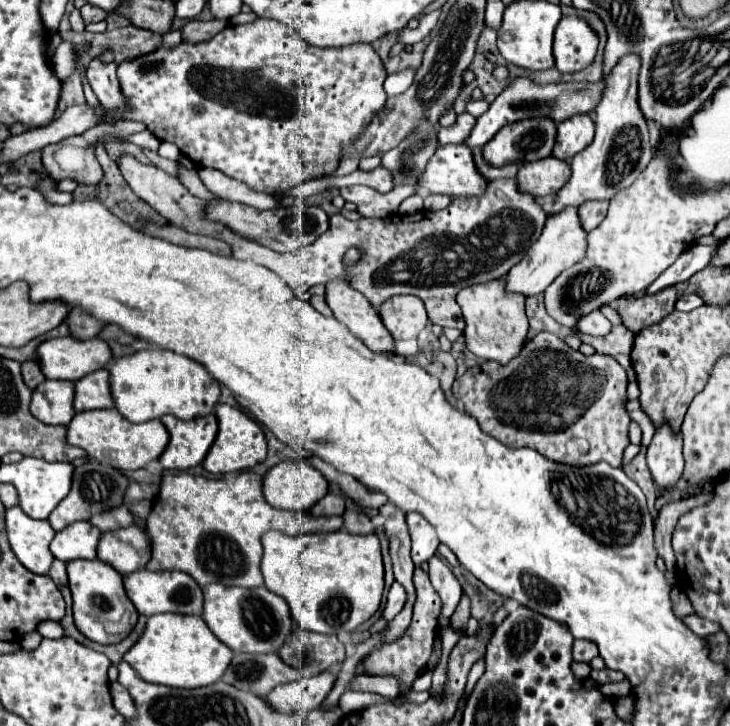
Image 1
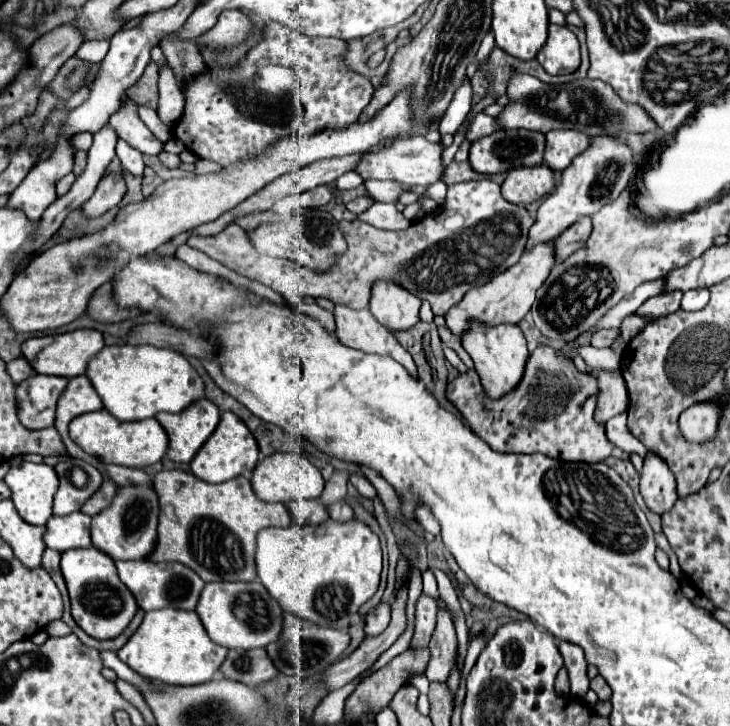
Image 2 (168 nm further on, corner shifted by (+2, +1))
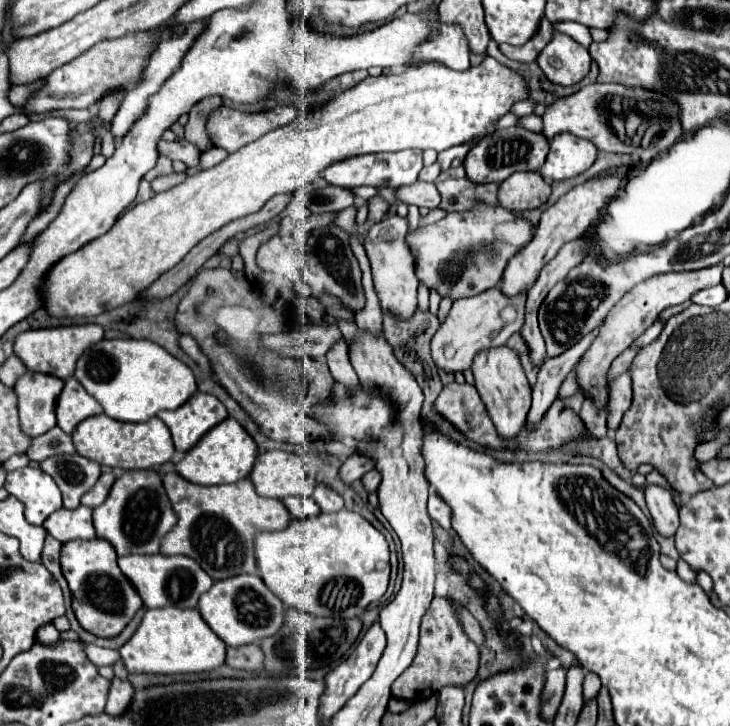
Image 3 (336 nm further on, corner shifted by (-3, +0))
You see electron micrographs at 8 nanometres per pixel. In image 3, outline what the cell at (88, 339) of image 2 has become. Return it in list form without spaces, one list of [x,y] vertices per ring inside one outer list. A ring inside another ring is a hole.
[[[78,324],[78,326],[58,326],[58,328],[44,328],[44,330],[32,330],[22,332],[14,342],[14,354],[26,364],[32,372],[50,374],[56,378],[70,378],[76,370],[78,358],[88,350],[94,342],[100,342],[104,338],[104,330],[98,324]]]

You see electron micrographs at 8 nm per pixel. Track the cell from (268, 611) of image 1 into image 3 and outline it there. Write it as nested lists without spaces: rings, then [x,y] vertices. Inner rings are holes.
[[[254,574],[214,582],[212,588],[200,596],[198,610],[216,636],[232,648],[252,642],[258,644],[260,640],[276,634],[284,622],[284,604],[266,588],[264,580]]]

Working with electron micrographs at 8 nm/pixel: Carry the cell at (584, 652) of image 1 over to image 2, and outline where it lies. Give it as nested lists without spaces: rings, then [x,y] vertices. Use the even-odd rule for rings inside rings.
[[[561,643],[559,651],[565,659],[565,669],[569,671],[569,687],[573,697],[583,697],[589,691],[589,679],[587,679],[587,661],[583,649],[571,643]]]

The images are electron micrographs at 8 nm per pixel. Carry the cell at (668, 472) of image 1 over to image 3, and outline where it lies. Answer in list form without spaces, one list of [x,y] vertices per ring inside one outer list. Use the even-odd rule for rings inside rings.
[[[646,484],[644,496],[646,496],[646,506],[654,520],[654,528],[662,536],[674,536],[678,528],[678,506],[670,490],[666,490],[664,486]]]

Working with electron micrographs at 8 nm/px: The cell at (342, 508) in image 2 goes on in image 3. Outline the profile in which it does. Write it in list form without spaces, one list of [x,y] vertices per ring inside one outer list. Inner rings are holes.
[[[322,484],[316,488],[316,492],[314,492],[312,498],[318,502],[318,506],[322,508],[322,512],[340,512],[344,508],[342,496],[338,492],[322,486]]]

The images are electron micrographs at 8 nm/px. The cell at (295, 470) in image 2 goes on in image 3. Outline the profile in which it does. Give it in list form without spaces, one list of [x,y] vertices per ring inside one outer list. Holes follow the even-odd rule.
[[[270,450],[258,456],[250,480],[260,496],[286,498],[286,496],[312,496],[316,480],[304,470],[304,462],[294,452]]]

